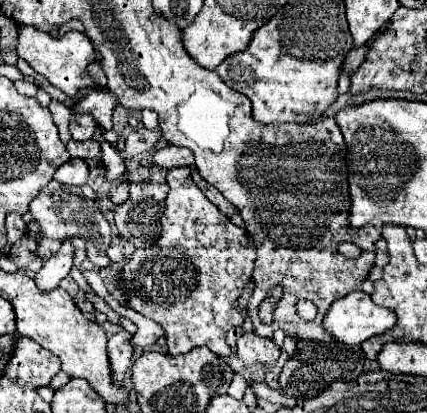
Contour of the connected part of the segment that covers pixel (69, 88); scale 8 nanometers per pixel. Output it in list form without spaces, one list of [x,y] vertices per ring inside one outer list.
[[[23,24],[19,28],[17,52],[21,58],[25,58],[31,64],[31,68],[37,74],[45,76],[53,86],[57,86],[69,98],[75,98],[85,88],[93,86],[93,78],[87,72],[87,66],[95,60],[95,52],[93,52],[93,44],[85,32],[67,32],[57,38],[51,34],[43,34],[41,30],[37,30],[33,26]]]

